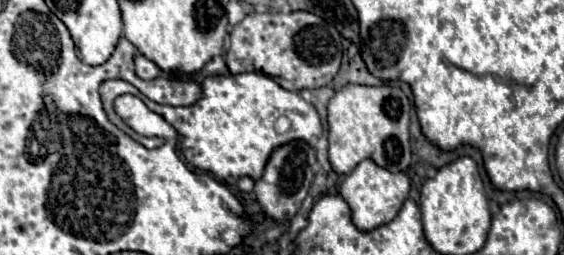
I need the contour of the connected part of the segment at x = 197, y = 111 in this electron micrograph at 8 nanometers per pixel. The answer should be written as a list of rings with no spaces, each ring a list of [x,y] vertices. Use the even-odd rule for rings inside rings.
[[[242,73],[242,75],[214,75],[206,77],[202,81],[202,97],[190,105],[190,107],[172,107],[172,105],[158,105],[150,101],[146,95],[142,95],[134,85],[120,79],[110,79],[100,85],[100,95],[104,103],[104,111],[110,117],[110,121],[120,127],[124,133],[128,133],[134,141],[152,147],[150,139],[138,135],[132,127],[128,127],[114,111],[114,99],[130,93],[142,99],[148,109],[164,117],[176,131],[182,135],[182,153],[198,169],[212,171],[216,177],[220,177],[226,183],[236,183],[238,177],[248,175],[252,179],[258,179],[264,171],[264,165],[270,157],[270,153],[292,141],[292,139],[312,139],[322,135],[322,123],[314,109],[314,105],[306,103],[298,93],[290,93],[282,89],[272,77],[262,73]],[[278,117],[288,117],[292,127],[288,133],[276,133],[274,123]]]

